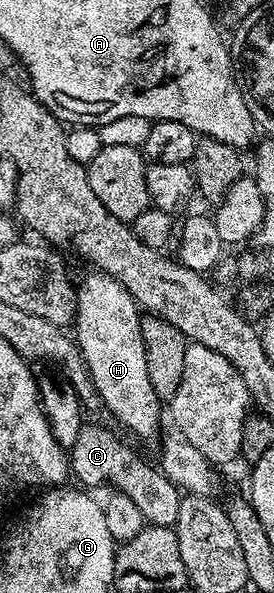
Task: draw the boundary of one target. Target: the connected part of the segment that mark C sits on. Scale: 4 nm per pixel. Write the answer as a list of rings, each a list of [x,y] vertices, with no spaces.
[[[82,425],[79,436],[75,436],[75,444],[71,447],[71,474],[85,488],[108,484],[112,489],[127,492],[127,496],[135,500],[135,508],[143,512],[148,525],[177,525],[182,491],[156,465],[148,466],[127,443],[120,442],[105,426]]]

